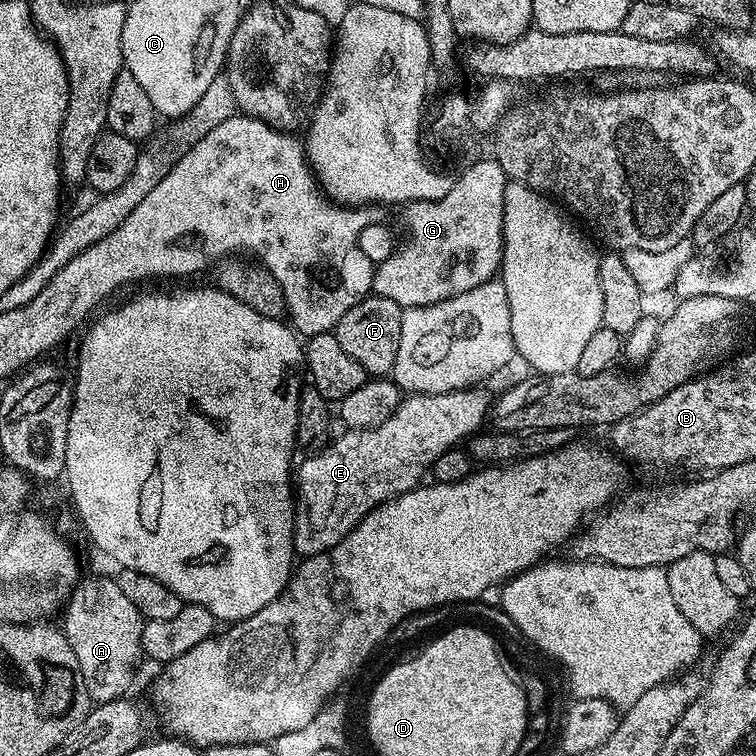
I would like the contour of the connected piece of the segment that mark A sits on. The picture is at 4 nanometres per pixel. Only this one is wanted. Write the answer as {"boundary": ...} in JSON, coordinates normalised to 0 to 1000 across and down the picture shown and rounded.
{"boundary":[[[116,762],[102,771],[83,800],[85,843],[103,870],[103,886],[114,907],[116,921],[127,931],[160,925],[180,894],[180,882],[190,868],[188,833],[192,817],[161,786],[156,770],[144,762]]]}

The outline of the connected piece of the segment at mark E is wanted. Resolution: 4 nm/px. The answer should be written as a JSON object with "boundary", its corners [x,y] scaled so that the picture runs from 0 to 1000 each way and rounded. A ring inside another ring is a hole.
{"boundary":[[[640,511],[607,513],[590,521],[548,519],[536,522],[504,561],[455,569],[444,583],[425,591],[419,603],[394,619],[386,702],[390,734],[406,738],[435,730],[501,667],[552,644],[582,602],[636,567],[635,560],[647,554],[651,532]]]}

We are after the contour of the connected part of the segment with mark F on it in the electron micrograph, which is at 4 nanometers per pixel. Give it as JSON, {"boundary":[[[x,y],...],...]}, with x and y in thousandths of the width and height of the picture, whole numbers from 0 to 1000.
{"boundary":[[[488,389],[475,397],[444,427],[442,442],[452,456],[452,463],[479,484],[483,493],[492,500],[508,500],[517,493],[526,474],[526,452],[532,452],[532,415],[534,409],[516,394]]]}

